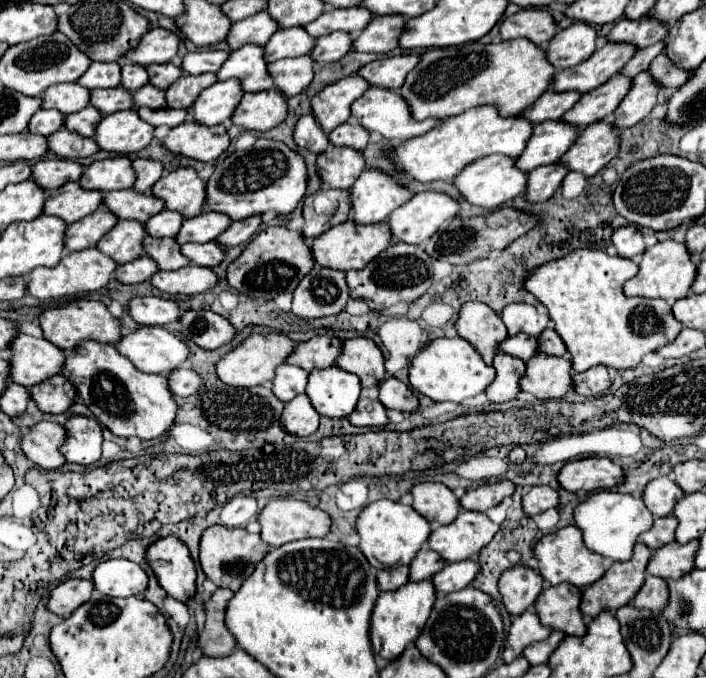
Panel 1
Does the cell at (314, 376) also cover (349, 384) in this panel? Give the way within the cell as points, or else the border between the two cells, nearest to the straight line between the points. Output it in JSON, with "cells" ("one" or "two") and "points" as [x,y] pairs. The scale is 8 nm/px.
{"cells":"one","points":[[349,387]]}

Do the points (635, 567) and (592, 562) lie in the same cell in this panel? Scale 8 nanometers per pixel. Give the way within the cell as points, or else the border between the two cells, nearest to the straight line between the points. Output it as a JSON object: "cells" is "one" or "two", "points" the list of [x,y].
{"cells":"two","points":[[582,590],[601,579],[606,570],[608,570],[610,563]]}

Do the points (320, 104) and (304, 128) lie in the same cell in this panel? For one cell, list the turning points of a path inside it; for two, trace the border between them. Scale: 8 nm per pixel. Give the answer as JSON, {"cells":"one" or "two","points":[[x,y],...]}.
{"cells":"two","points":[[310,114],[313,114],[315,121],[318,123],[318,126],[321,126],[321,129],[324,132],[327,132],[328,134]]}

